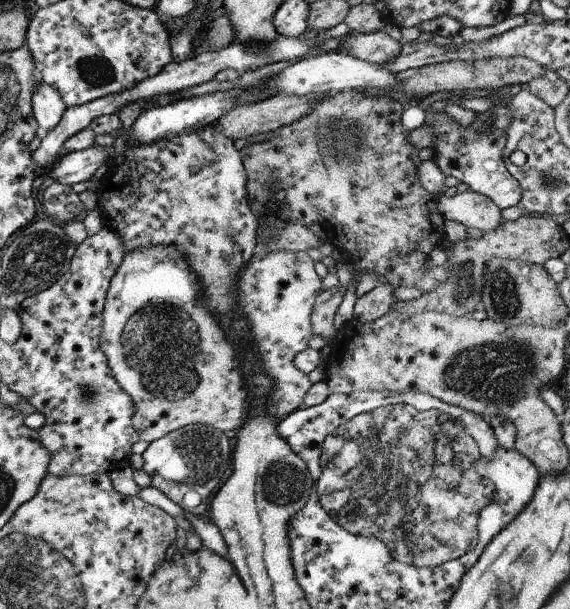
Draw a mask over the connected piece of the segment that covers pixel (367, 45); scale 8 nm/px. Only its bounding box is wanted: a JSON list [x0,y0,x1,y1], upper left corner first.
[338,30,401,65]

